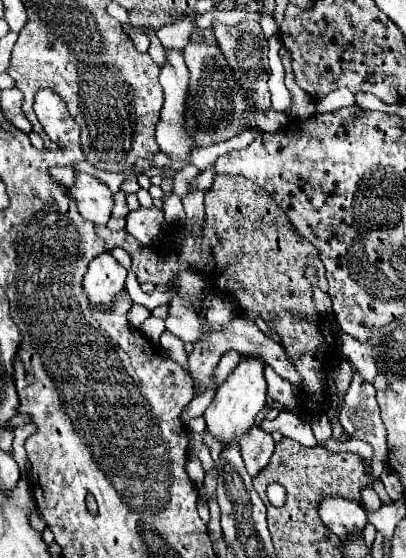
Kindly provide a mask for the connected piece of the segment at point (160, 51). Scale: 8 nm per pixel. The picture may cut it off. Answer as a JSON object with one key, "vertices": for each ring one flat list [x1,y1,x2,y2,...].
{"vertices":[[148,28,144,33,150,39,149,55,157,65,162,66,166,62,165,49,157,38,155,30]]}

